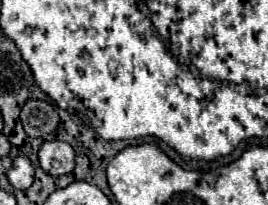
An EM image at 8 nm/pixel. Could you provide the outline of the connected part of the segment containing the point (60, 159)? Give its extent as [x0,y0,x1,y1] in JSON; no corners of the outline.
[38,140,76,176]

